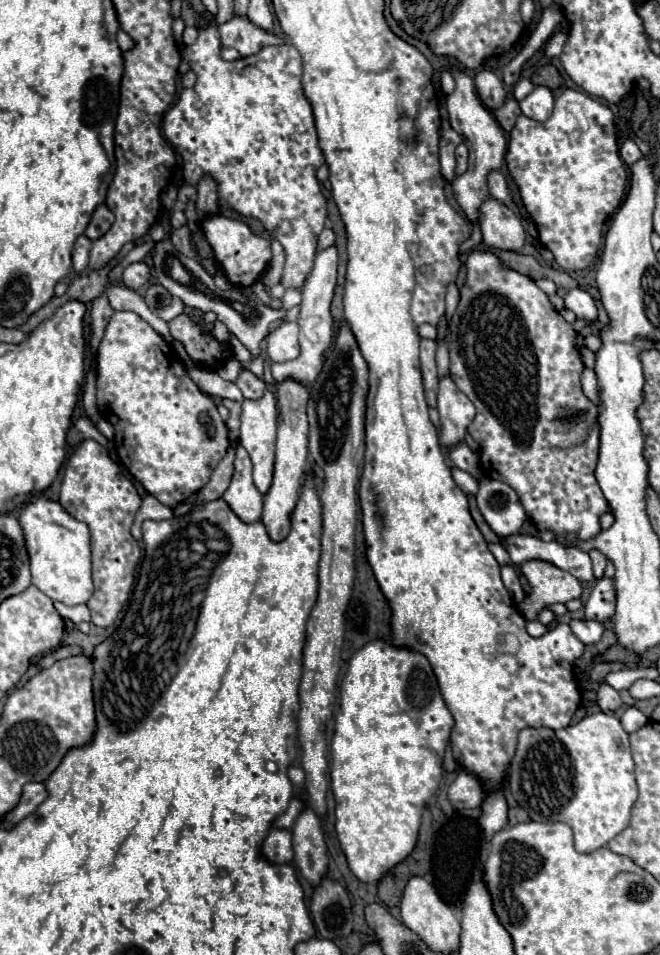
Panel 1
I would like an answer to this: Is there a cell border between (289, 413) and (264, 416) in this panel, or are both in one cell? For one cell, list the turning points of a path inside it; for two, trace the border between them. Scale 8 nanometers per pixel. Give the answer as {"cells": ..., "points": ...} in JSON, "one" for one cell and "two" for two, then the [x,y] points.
{"cells":"two","points":[[263,496],[270,490],[273,479],[278,430],[277,416],[279,415],[276,396]]}

